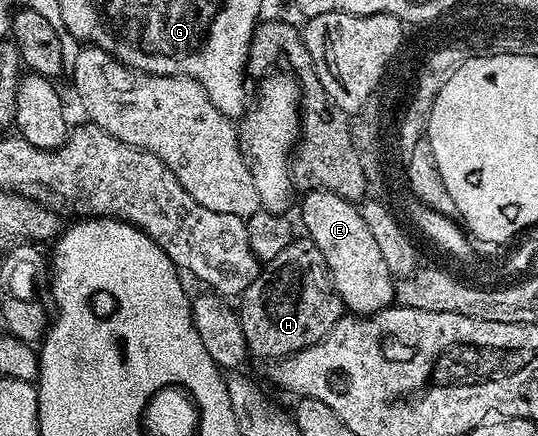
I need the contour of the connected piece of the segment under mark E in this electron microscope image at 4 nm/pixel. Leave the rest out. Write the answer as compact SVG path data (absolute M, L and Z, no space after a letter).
M309 191L300 203L300 219L304 222L303 234L318 245L322 257L326 257L326 265L330 269L330 277L334 281L334 289L351 314L369 316L393 306L396 297L396 284L390 269L386 269L386 260L378 249L366 221L362 217L359 206L351 199L343 199L338 193L329 191Z

